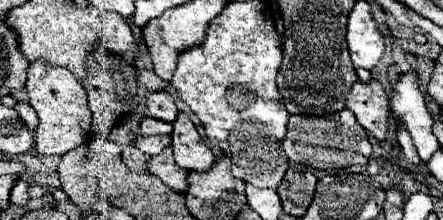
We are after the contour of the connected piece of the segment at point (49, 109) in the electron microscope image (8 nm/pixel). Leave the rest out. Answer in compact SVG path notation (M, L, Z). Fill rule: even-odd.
M32 61L26 69L26 93L30 105L38 113L38 127L34 131L34 147L40 155L64 155L86 141L92 131L92 111L80 81L66 67L52 67L44 61Z

